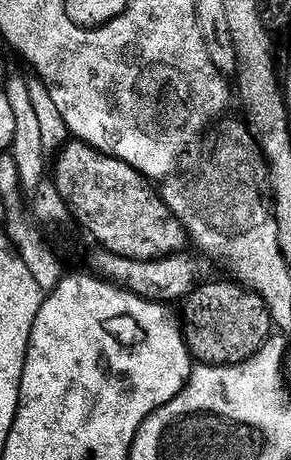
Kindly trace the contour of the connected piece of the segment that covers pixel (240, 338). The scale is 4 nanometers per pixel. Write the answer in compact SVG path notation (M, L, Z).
M205 283L194 290L191 298L184 304L179 318L181 333L185 338L185 345L190 356L198 364L207 367L234 367L237 363L246 363L252 355L256 355L260 347L271 337L274 330L273 319L269 316L267 305L253 291L229 283Z

